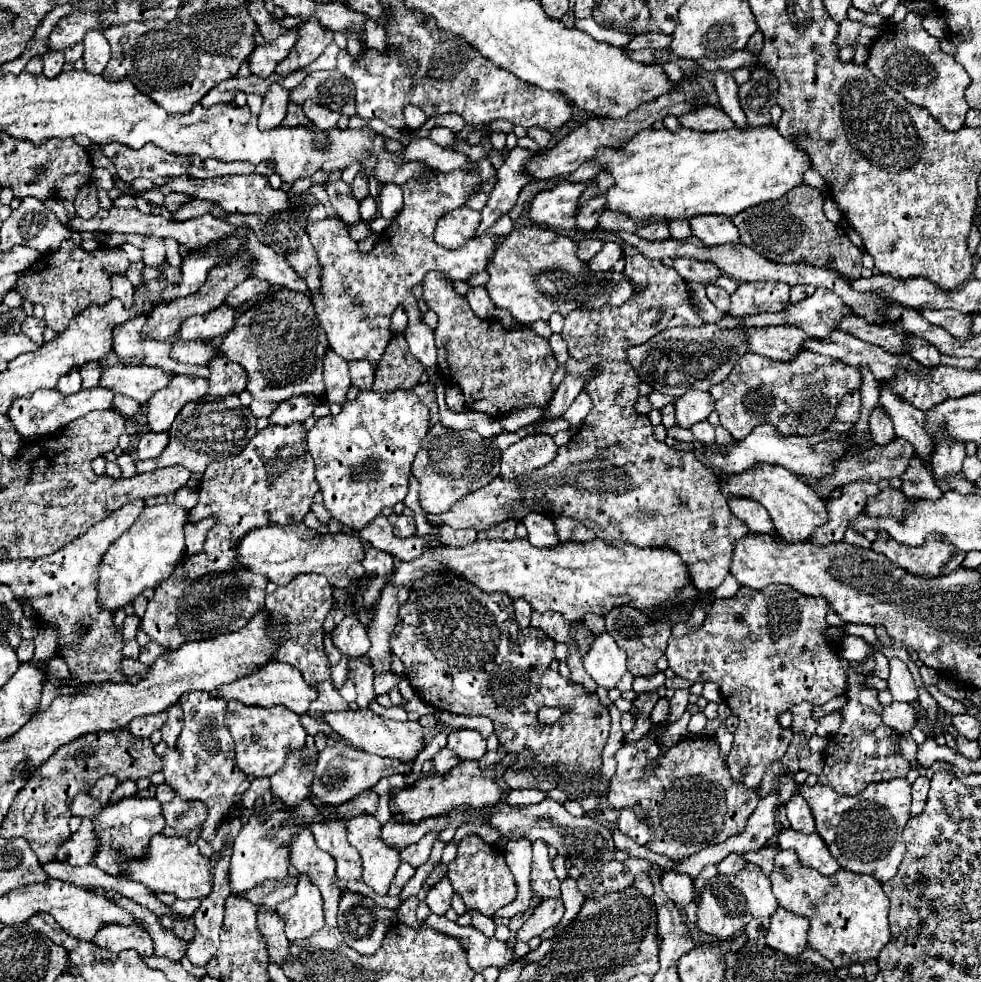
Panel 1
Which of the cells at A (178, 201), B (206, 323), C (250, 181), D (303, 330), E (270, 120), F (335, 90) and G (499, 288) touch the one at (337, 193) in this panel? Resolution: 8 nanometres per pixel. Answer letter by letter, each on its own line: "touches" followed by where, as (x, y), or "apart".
A: apart
B: apart
C: apart
D: apart
E: apart
F: apart
G: apart

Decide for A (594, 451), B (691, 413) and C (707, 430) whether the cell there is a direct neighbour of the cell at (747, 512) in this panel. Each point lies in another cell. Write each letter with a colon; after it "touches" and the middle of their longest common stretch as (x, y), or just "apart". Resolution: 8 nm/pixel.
A: touches (737, 517)
B: apart
C: apart

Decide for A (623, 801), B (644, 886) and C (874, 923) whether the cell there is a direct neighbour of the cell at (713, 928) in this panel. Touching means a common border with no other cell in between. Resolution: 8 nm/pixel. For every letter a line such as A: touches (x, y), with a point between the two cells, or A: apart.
A: apart
B: apart
C: touches (772, 891)

